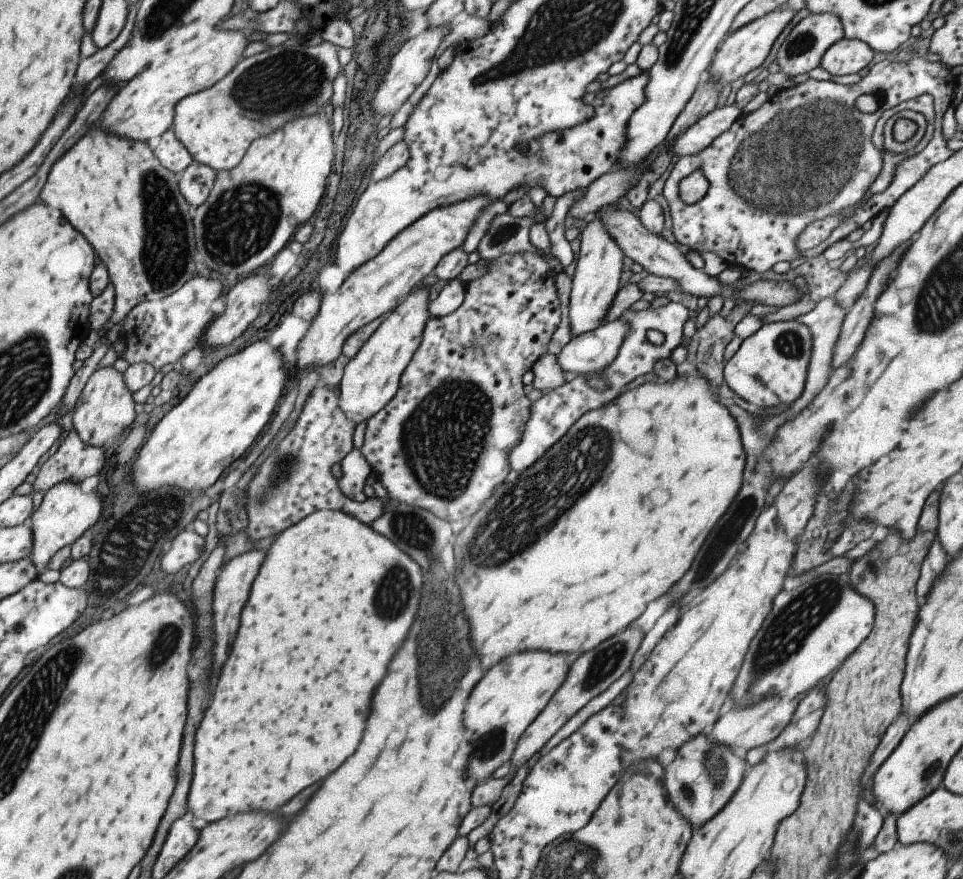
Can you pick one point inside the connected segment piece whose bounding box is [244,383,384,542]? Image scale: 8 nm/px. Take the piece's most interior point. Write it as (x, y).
(293, 480)

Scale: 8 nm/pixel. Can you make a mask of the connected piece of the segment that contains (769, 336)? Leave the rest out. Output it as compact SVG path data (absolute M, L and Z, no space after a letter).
M794 320L763 323L756 332L742 340L737 351L726 361L722 375L734 394L755 404L758 409L783 409L802 393L811 353L812 338L804 324Z

